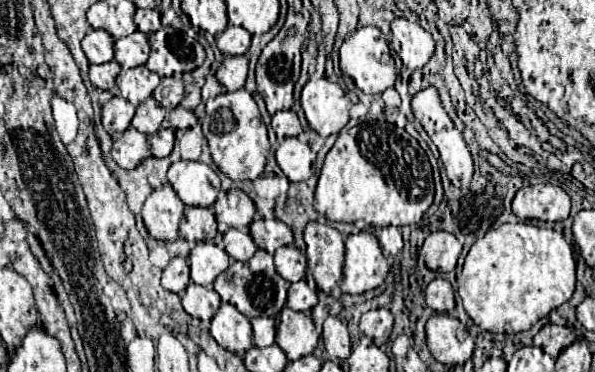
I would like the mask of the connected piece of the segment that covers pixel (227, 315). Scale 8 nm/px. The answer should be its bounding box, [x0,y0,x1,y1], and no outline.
[210,304,252,354]

